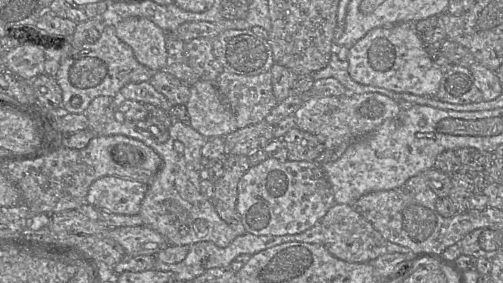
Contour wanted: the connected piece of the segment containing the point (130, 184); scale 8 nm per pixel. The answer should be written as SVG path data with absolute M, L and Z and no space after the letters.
M105 175L91 184L86 202L116 214L139 214L148 185L148 182Z

